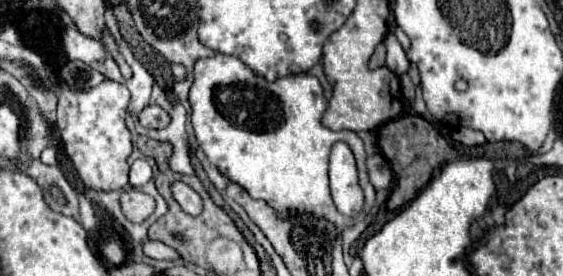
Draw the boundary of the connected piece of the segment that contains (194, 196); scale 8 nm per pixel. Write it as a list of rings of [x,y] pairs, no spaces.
[[[173,182],[171,192],[173,192],[173,198],[181,204],[181,208],[188,214],[196,216],[202,212],[201,196],[191,186],[187,186],[185,182]]]

